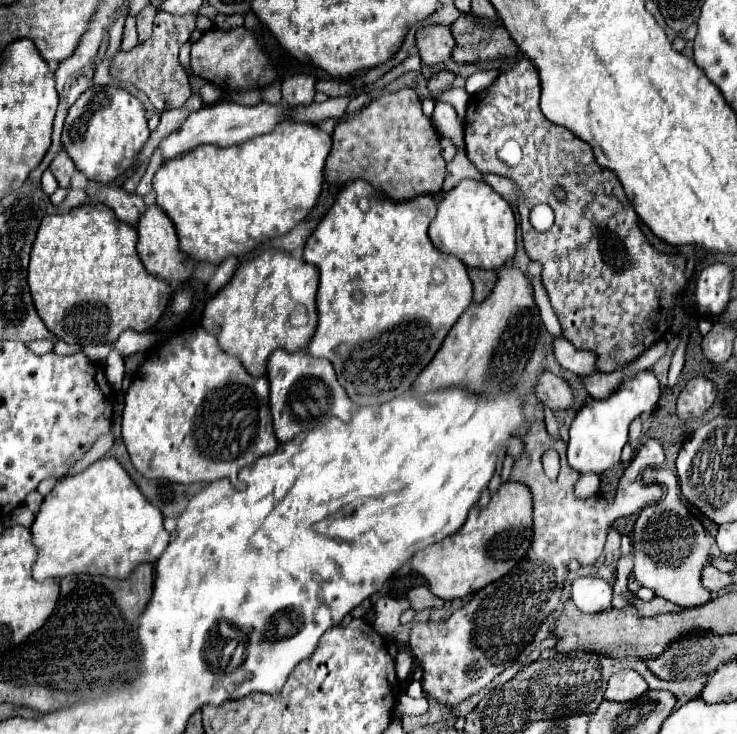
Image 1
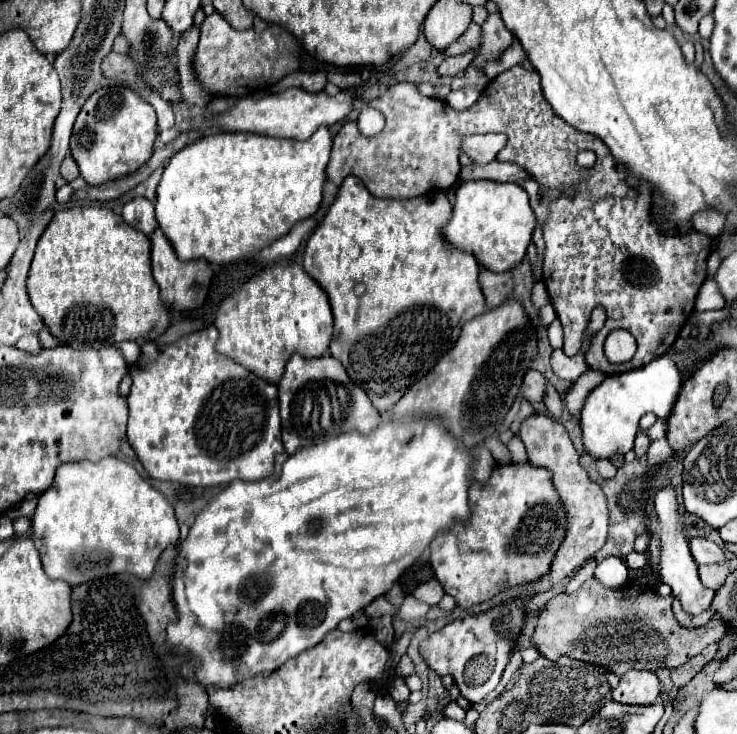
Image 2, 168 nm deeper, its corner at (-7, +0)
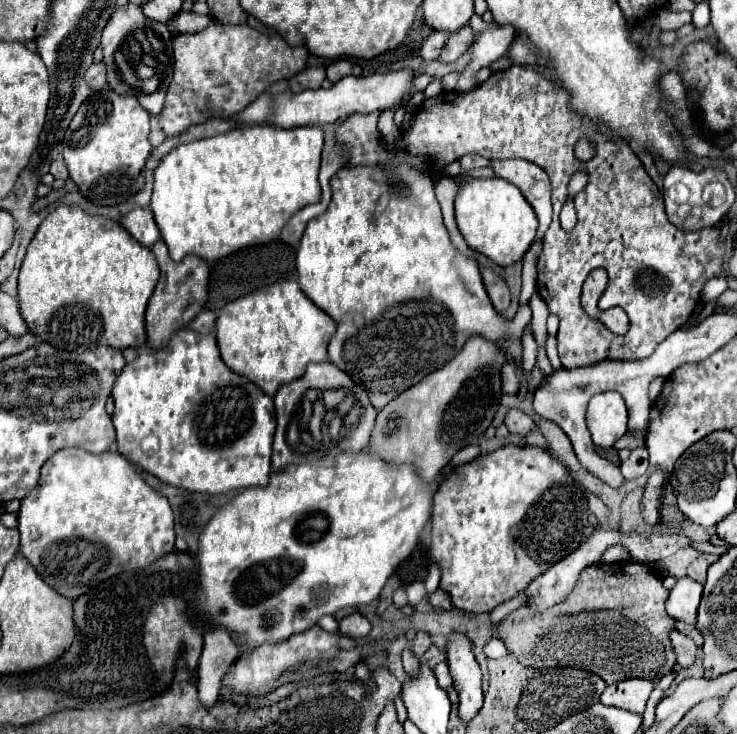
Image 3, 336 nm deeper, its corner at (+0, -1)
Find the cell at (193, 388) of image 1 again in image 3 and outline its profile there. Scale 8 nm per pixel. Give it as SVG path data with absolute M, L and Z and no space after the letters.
M182 329L174 333L170 343L160 351L152 351L148 345L138 349L136 361L128 363L116 379L112 397L116 405L112 421L116 427L118 451L146 473L174 487L206 495L222 495L246 487L266 487L276 429L274 403L254 383L232 373L224 365L212 333L202 335L192 329Z

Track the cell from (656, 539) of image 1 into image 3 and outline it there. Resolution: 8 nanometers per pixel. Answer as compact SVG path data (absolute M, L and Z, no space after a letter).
M682 577L670 591L670 597L666 601L666 613L676 621L696 623L700 597L702 597L702 585L692 581L690 577Z

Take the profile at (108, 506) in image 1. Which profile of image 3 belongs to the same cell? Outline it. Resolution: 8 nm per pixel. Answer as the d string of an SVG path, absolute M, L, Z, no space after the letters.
M80 447L56 451L42 467L34 491L22 499L18 513L20 555L38 571L38 575L60 595L78 599L92 585L106 581L122 571L144 569L158 557L174 551L174 513L164 495L154 491L130 461L118 451L94 455Z

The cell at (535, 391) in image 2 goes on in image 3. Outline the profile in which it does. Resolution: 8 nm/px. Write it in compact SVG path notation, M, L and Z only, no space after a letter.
M506 363L500 373L502 373L502 391L514 395L518 391L518 369L512 363Z

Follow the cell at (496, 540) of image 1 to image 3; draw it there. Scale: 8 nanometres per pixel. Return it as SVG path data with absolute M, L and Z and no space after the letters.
M506 445L454 467L442 481L434 493L430 559L442 567L440 589L450 593L454 607L464 613L490 613L496 605L514 599L554 563L576 551L588 531L586 493L572 471L542 447Z

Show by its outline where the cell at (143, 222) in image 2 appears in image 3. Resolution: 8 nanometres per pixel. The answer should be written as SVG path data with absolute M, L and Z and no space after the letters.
M136 207L128 215L124 215L124 219L120 223L138 243L142 243L148 249L160 239L160 229L148 209Z

